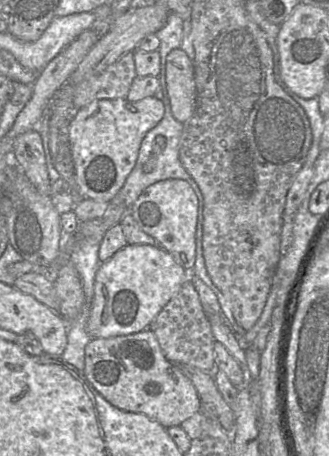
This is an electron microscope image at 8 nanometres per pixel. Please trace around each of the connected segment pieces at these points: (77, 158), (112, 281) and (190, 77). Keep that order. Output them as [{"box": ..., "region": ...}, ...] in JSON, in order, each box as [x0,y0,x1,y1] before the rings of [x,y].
[{"box":[69,96,164,202],"region":[[[155,96],[136,102],[126,98],[100,99],[78,109],[69,126],[77,192],[83,197],[110,202],[135,167],[142,140],[164,113],[163,101]]]},{"box":[86,244,189,338],"region":[[[129,244],[101,263],[86,330],[92,338],[128,335],[149,328],[164,306],[189,279],[189,273],[162,247]]]},{"box":[166,48,197,124],"region":[[[181,48],[167,56],[166,88],[172,115],[184,124],[195,111],[197,90],[193,61]]]}]

